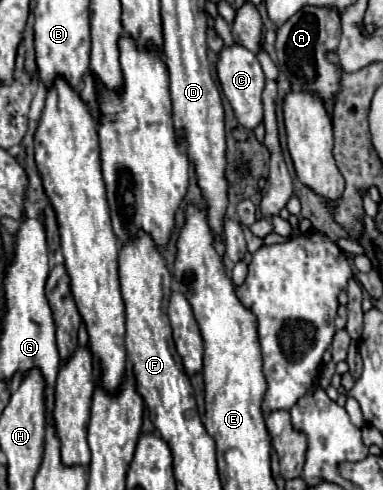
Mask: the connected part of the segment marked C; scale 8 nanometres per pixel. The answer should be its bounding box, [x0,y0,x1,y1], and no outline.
[216,47,264,129]

